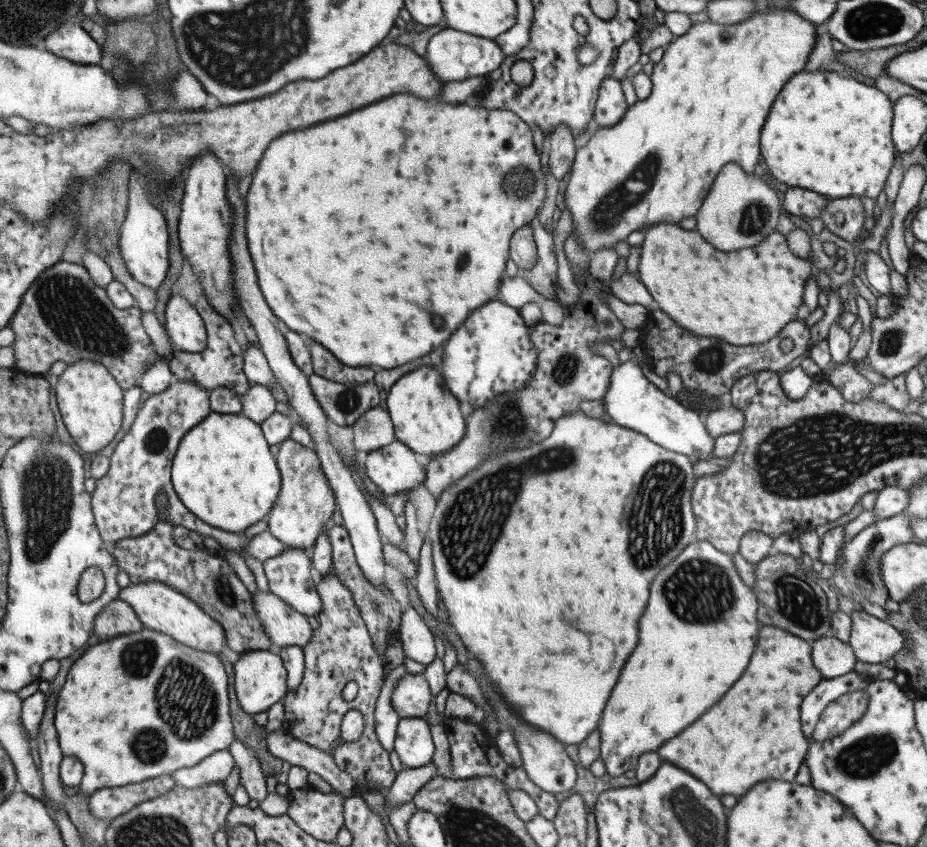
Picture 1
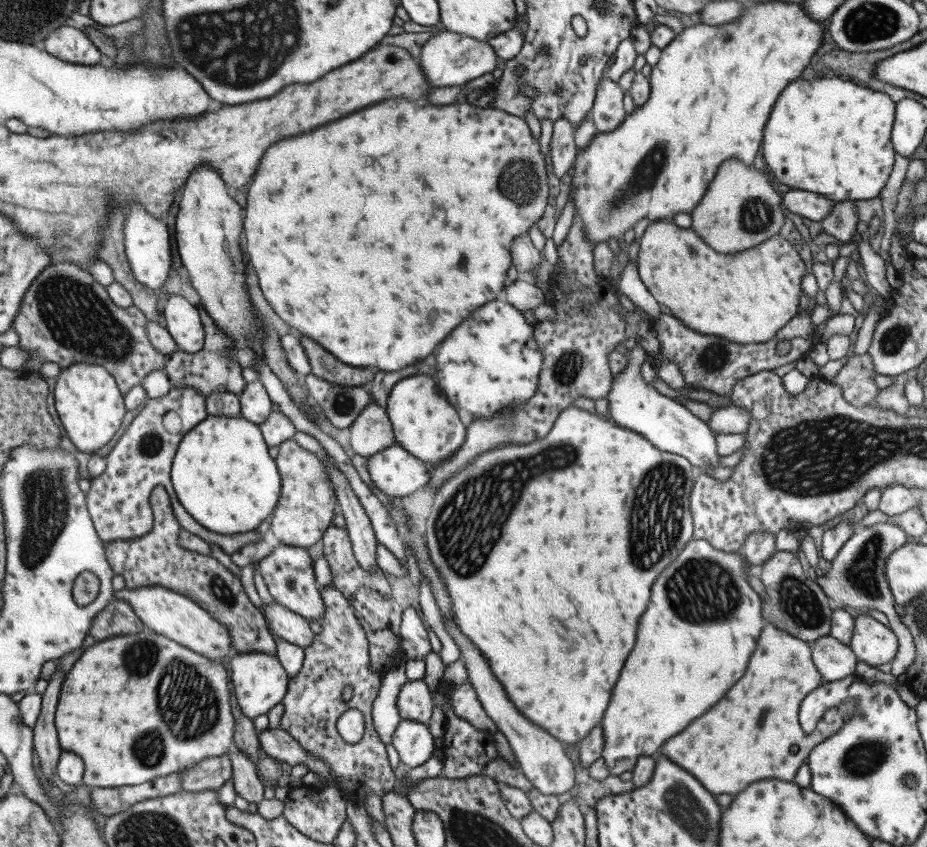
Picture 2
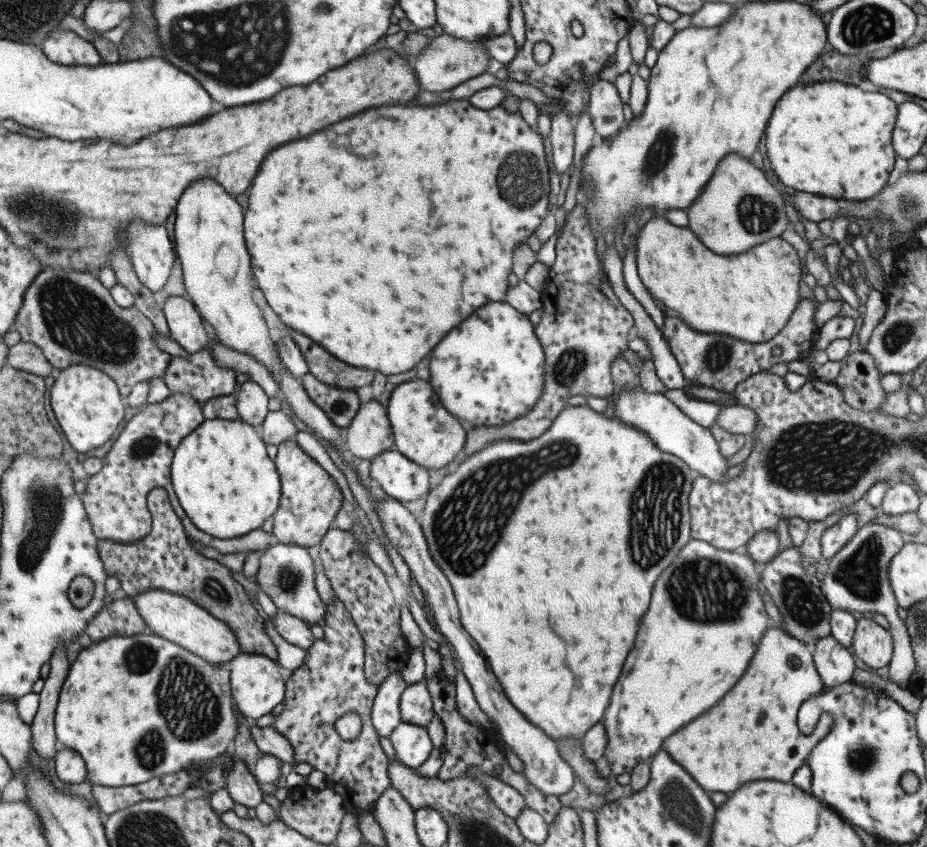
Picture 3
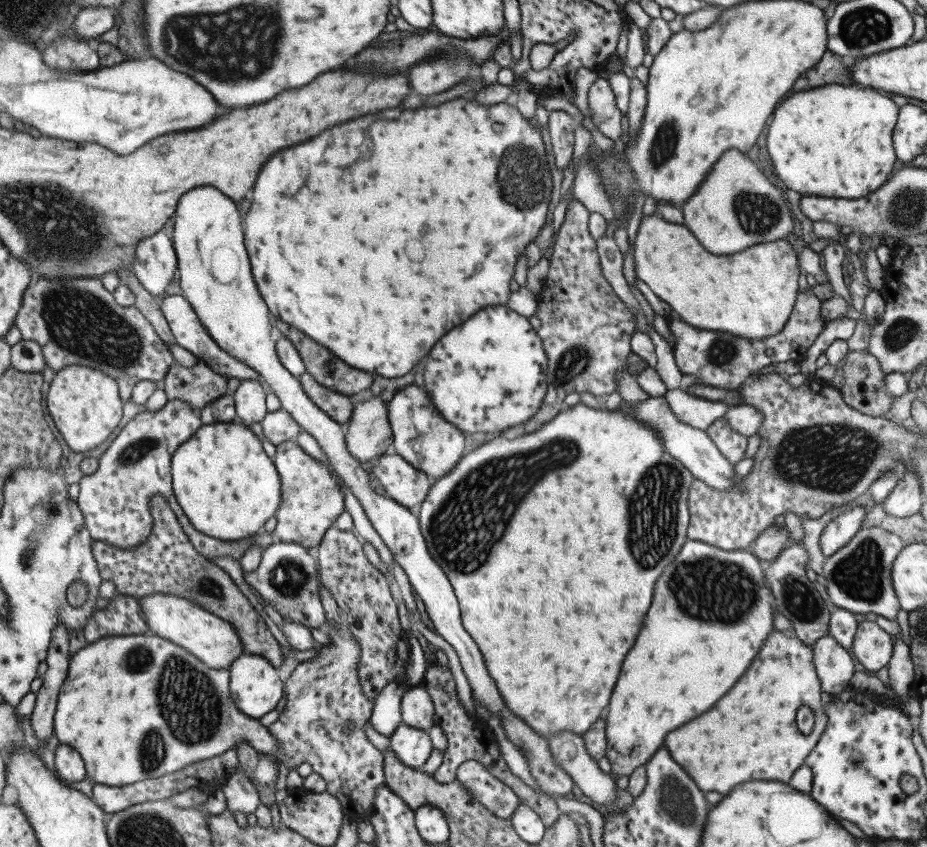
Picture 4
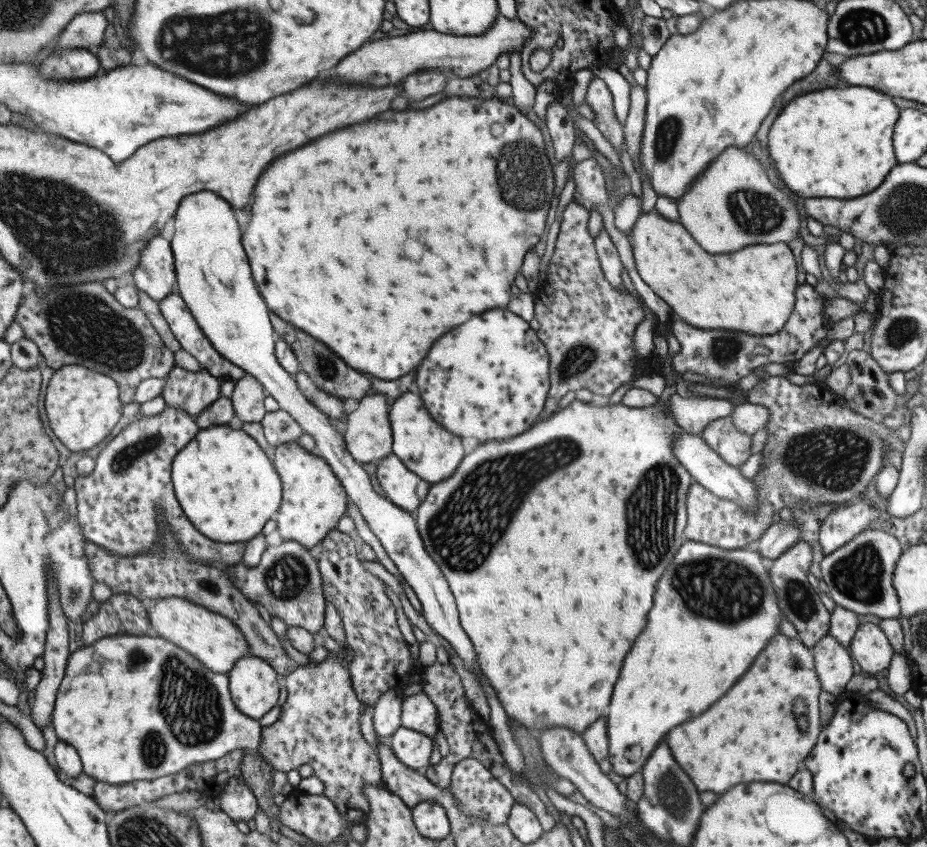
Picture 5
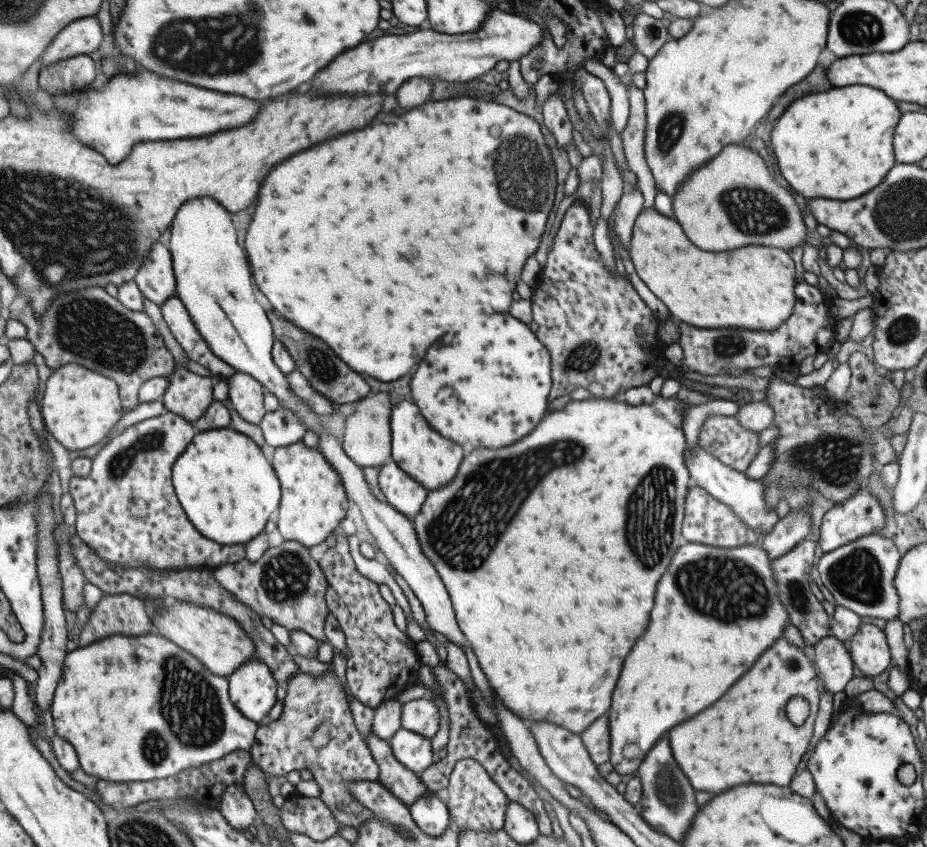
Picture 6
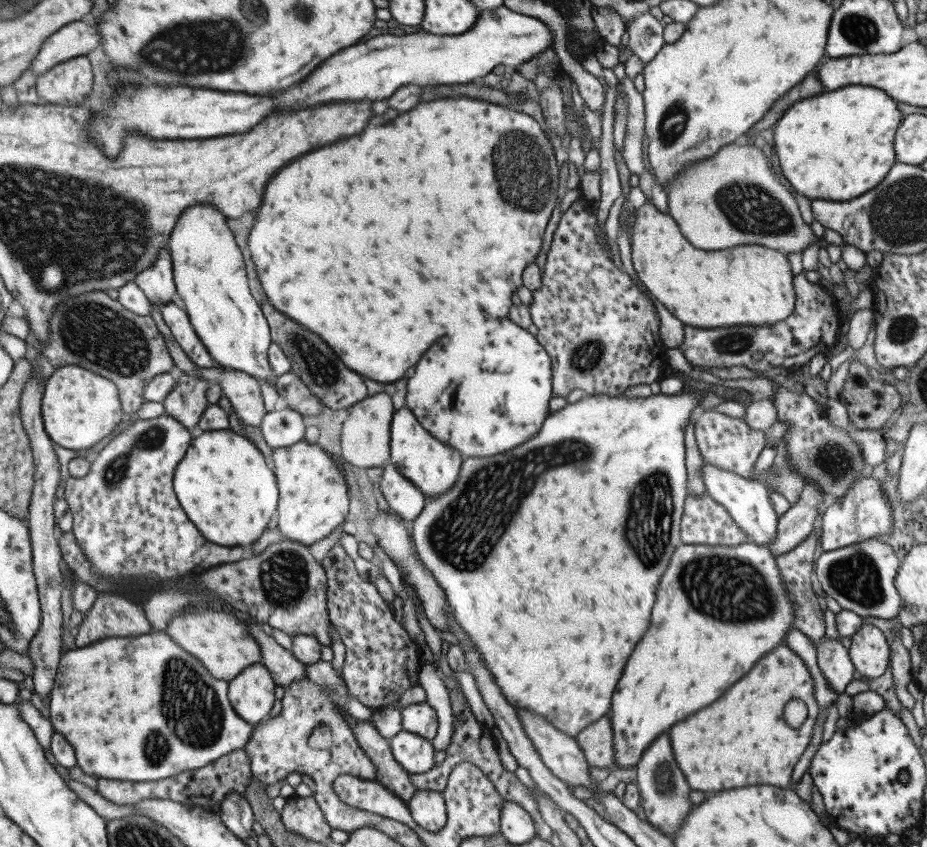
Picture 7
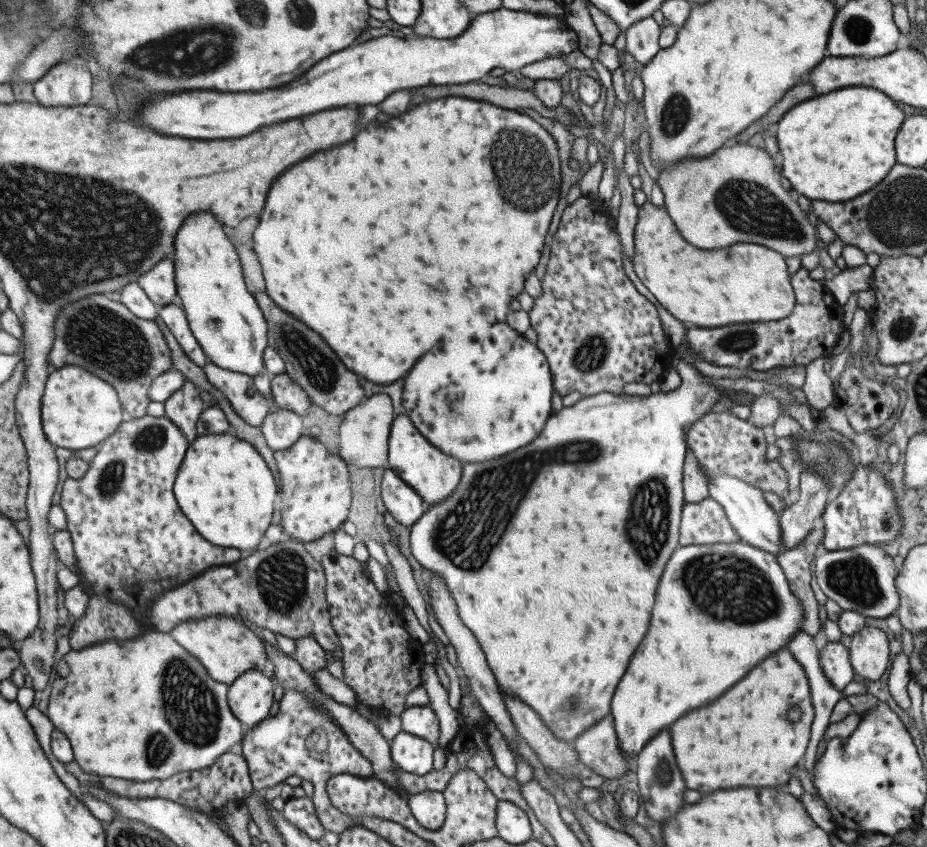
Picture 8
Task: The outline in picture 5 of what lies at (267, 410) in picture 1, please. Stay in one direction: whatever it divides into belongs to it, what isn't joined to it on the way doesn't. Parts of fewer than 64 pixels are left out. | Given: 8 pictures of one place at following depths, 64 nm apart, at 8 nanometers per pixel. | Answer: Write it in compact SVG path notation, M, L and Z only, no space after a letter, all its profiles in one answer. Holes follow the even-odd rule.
M249 374L235 381L230 395L235 422L259 422L266 413L263 398L265 392L261 383Z

